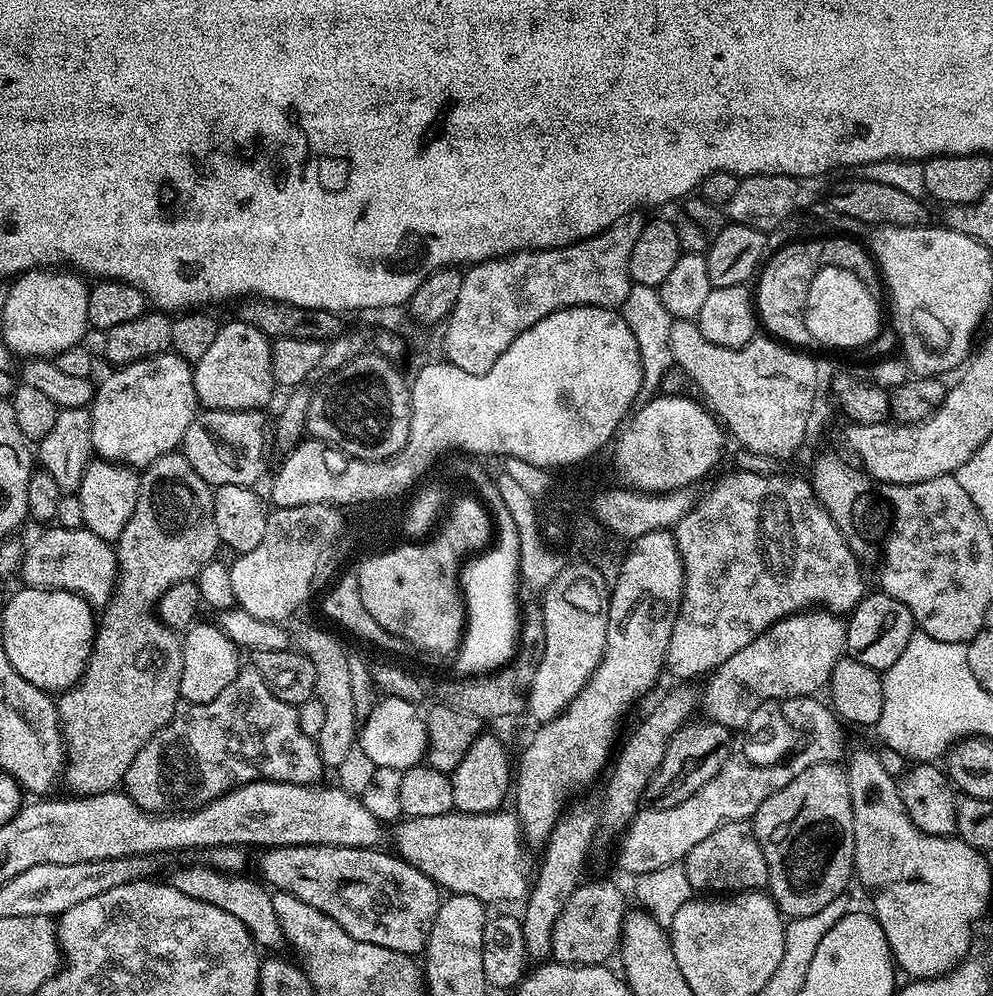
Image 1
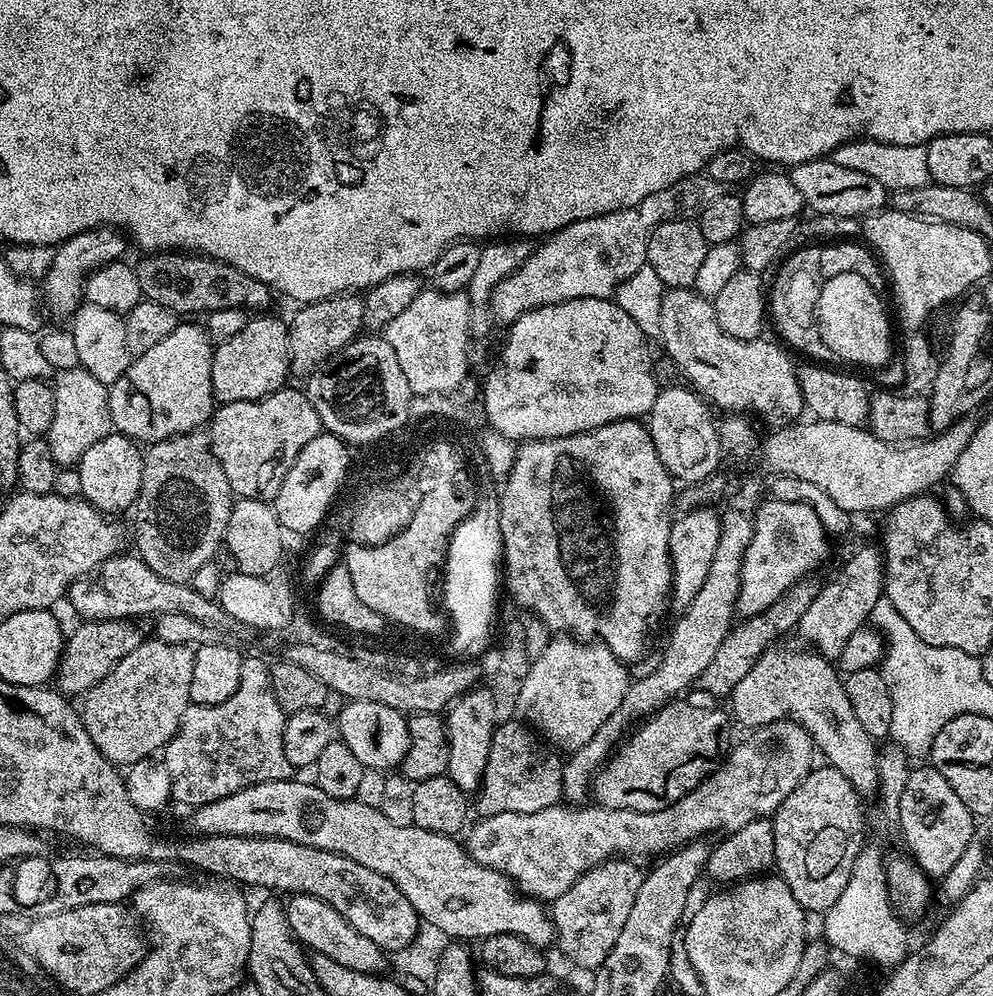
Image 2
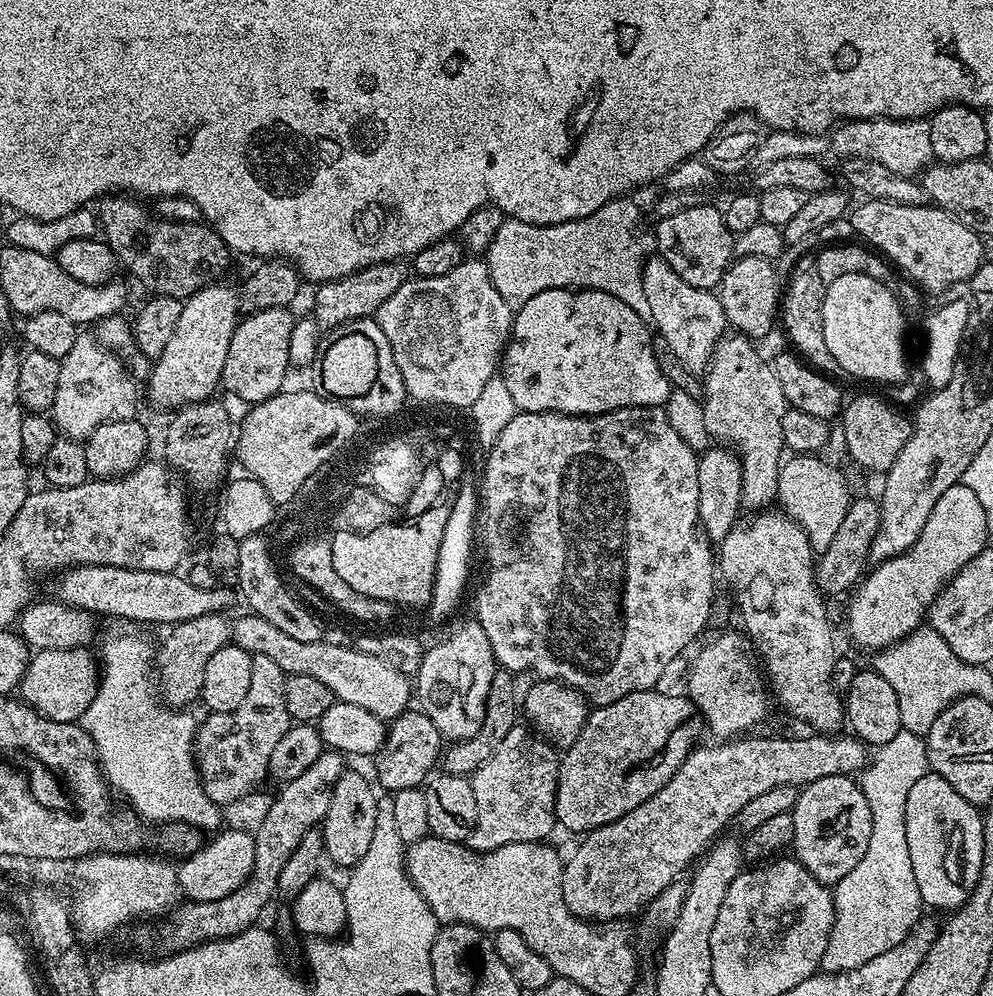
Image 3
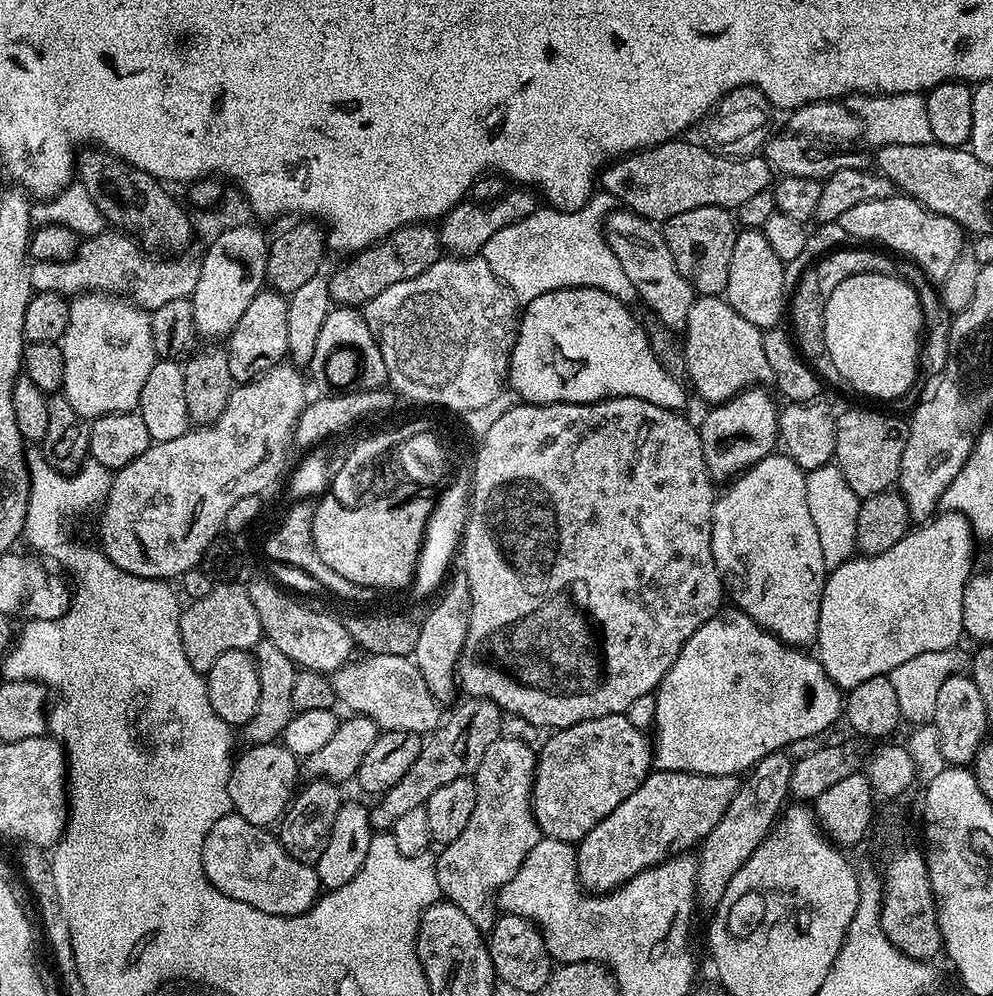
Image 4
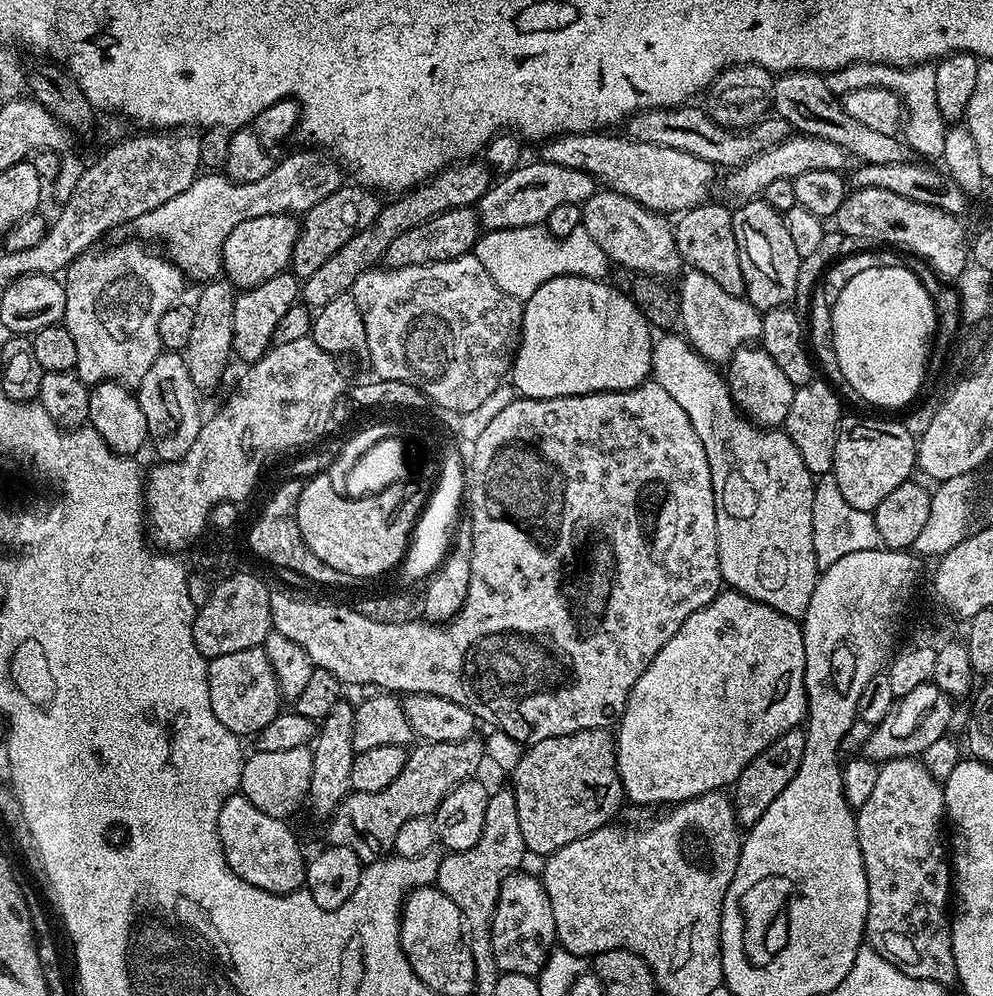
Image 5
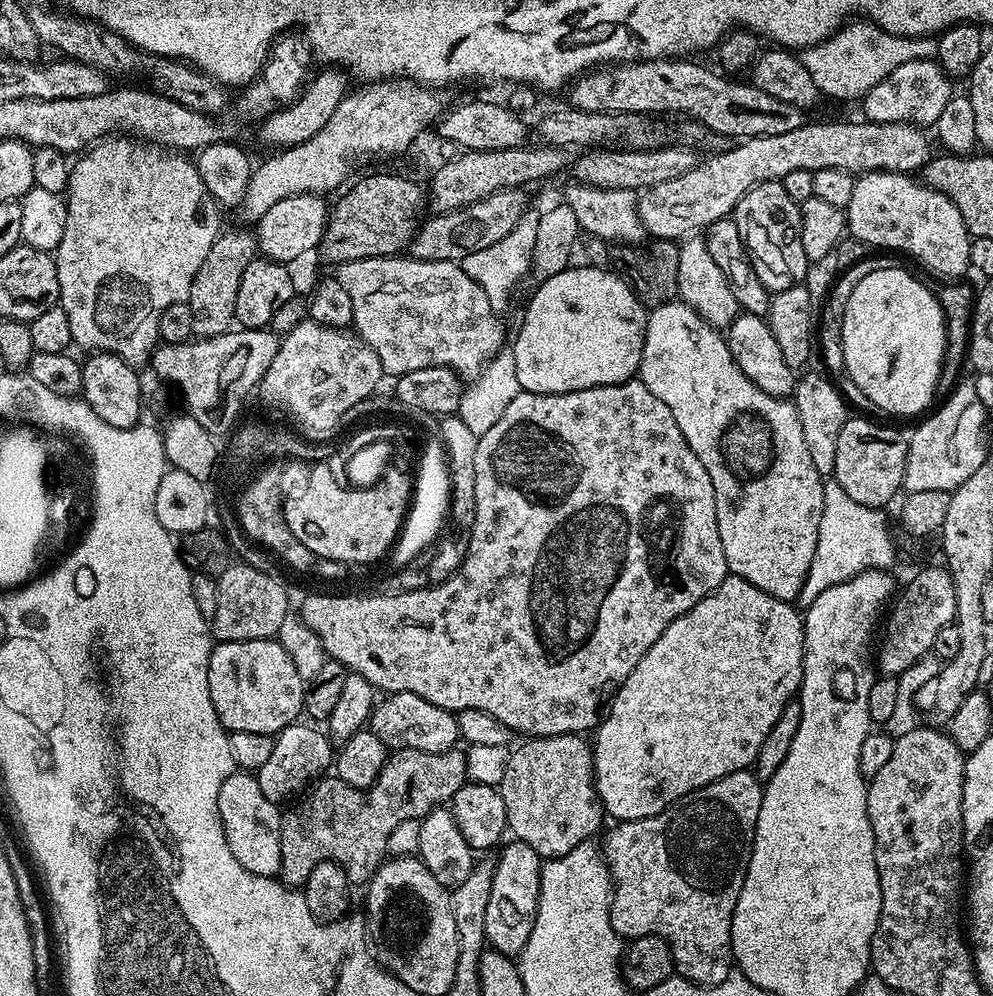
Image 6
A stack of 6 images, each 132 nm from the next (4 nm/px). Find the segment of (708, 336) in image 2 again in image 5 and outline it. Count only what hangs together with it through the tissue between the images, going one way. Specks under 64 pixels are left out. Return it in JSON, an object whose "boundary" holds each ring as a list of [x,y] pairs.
{"boundary":[[[597,190],[582,205],[582,226],[602,246],[613,265],[621,264],[632,274],[643,274],[657,278],[679,277],[682,261],[676,245],[674,224],[667,215],[643,208],[634,198],[626,198],[617,192]]]}

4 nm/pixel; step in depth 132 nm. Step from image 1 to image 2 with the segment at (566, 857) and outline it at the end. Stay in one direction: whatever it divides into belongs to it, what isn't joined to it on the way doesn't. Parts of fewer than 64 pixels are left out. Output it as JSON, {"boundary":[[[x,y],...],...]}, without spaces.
{"boundary":[[[756,480],[742,481],[740,489],[732,497],[730,496],[727,497],[728,505],[722,508],[718,550],[714,550],[714,562],[710,562],[710,574],[706,574],[706,582],[702,582],[702,590],[694,594],[690,606],[679,613],[680,617],[677,618],[676,625],[668,636],[668,645],[660,656],[660,665],[653,672],[648,672],[637,680],[635,677],[629,683],[626,698],[622,698],[618,710],[614,710],[614,714],[606,718],[604,725],[581,749],[571,753],[564,760],[562,786],[565,801],[583,801],[580,799],[587,792],[589,795],[598,773],[607,765],[617,745],[625,739],[629,731],[628,724],[635,725],[643,721],[662,706],[675,700],[677,696],[689,691],[702,674],[702,670],[710,666],[718,646],[722,646],[722,638],[726,638],[730,621],[733,619],[731,616],[736,612],[742,562],[746,546],[749,545],[753,534],[756,509],[762,503],[760,484]]]}

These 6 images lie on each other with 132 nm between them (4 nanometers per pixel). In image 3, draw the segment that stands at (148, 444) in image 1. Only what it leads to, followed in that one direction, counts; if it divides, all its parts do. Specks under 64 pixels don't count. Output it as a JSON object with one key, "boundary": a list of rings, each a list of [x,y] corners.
{"boundary":[[[224,283],[207,284],[202,290],[198,290],[193,296],[184,300],[178,326],[174,326],[174,335],[170,337],[170,342],[166,342],[162,354],[155,357],[151,372],[148,373],[146,379],[148,400],[154,407],[179,410],[188,404],[209,399],[215,393],[212,391],[221,387],[220,371],[222,366],[226,366],[226,350],[230,350],[230,338],[234,334],[238,317],[241,315],[237,289]]]}

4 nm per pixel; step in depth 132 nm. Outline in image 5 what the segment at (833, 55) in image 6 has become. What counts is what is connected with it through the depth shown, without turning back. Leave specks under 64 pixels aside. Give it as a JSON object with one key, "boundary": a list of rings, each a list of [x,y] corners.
{"boundary":[[[931,63],[914,64],[910,68],[896,68],[892,64],[851,64],[831,73],[830,83],[833,94],[841,98],[850,90],[862,90],[862,86],[890,90],[895,96],[899,96],[906,109],[906,123],[902,129],[902,136],[909,149],[913,153],[918,152],[922,158],[940,158],[945,149],[949,125],[944,123],[942,113],[938,111],[935,73],[935,67]]]}

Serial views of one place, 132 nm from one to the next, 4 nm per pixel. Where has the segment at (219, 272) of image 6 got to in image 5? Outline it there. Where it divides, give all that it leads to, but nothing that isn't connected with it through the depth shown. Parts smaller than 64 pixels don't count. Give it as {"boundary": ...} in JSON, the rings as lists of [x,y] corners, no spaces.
{"boundary":[[[213,278],[203,285],[204,288],[192,308],[194,327],[190,329],[190,342],[182,350],[190,379],[200,394],[205,394],[220,384],[224,371],[228,368],[228,359],[233,359],[232,339],[234,338],[234,302],[237,293],[224,278]]]}

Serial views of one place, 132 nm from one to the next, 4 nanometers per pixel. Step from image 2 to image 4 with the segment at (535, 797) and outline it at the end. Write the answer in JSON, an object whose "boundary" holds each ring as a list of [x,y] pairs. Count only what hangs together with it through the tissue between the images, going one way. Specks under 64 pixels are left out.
{"boundary":[[[501,735],[494,746],[486,750],[482,766],[474,773],[476,801],[466,830],[462,830],[454,842],[443,845],[440,853],[434,856],[441,897],[458,906],[458,910],[485,934],[491,932],[496,921],[500,889],[518,874],[522,862],[526,862],[526,854],[530,854],[542,839],[532,813],[532,783],[537,759],[537,749]]]}

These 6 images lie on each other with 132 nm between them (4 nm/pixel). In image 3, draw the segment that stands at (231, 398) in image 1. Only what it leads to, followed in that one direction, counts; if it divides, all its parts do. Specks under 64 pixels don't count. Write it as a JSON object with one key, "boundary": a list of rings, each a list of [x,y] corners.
{"boundary":[[[288,308],[262,310],[245,315],[239,321],[230,338],[230,350],[226,350],[226,366],[220,371],[223,391],[245,400],[245,405],[260,404],[285,387],[284,375],[290,372],[290,334],[296,320]]]}

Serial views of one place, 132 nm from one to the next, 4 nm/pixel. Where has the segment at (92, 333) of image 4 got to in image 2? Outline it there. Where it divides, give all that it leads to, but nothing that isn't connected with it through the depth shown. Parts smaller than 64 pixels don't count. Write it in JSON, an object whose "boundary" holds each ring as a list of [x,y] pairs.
{"boundary":[[[82,367],[61,372],[55,377],[54,422],[50,422],[46,439],[50,446],[50,454],[54,454],[56,465],[79,464],[82,454],[86,454],[86,450],[90,450],[94,442],[102,442],[102,438],[106,438],[108,433],[113,431],[108,389],[109,385],[98,381]]]}

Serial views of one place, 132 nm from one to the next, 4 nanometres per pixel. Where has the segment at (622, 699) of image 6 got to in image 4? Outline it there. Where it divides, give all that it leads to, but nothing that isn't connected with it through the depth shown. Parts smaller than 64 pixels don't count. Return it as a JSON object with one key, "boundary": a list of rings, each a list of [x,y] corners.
{"boundary":[[[735,606],[725,607],[723,610],[710,617],[705,624],[698,626],[694,634],[682,646],[674,666],[662,678],[660,687],[654,693],[656,700],[656,736],[654,732],[654,764],[662,772],[693,772],[694,774],[706,774],[707,776],[736,776],[747,773],[762,758],[770,754],[787,749],[791,740],[808,740],[811,736],[820,736],[832,723],[841,719],[844,711],[845,697],[842,689],[829,678],[826,670],[820,665],[819,659],[807,656],[807,651],[796,646],[789,646],[774,635],[768,629],[758,626],[754,618],[750,618],[745,612],[741,612]]]}

